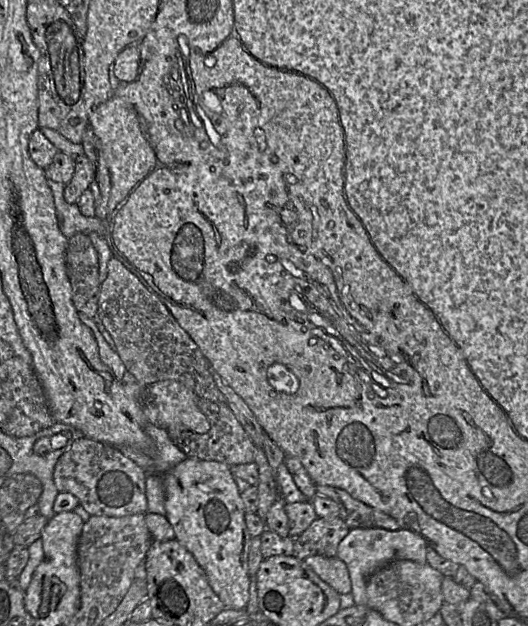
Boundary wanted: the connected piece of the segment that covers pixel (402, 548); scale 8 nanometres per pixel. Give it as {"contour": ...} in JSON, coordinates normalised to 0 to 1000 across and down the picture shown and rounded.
{"contour":[[[725,843],[663,845],[655,858],[642,867],[636,890],[650,896],[661,914],[665,949],[678,968],[695,970],[693,933],[697,923],[714,911],[748,895],[778,895],[809,899],[809,871],[805,863],[780,847],[731,847]]]}

